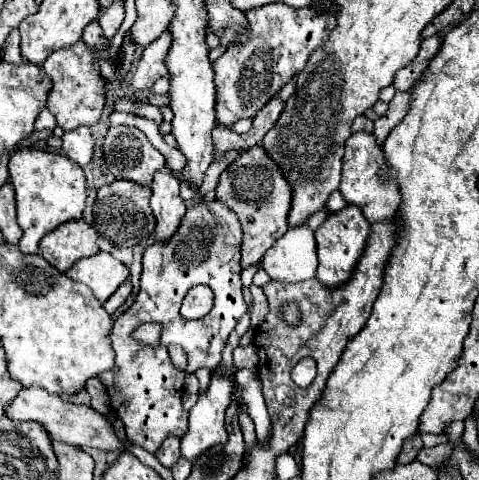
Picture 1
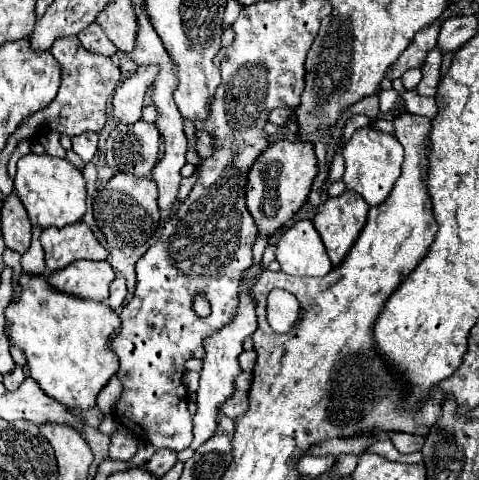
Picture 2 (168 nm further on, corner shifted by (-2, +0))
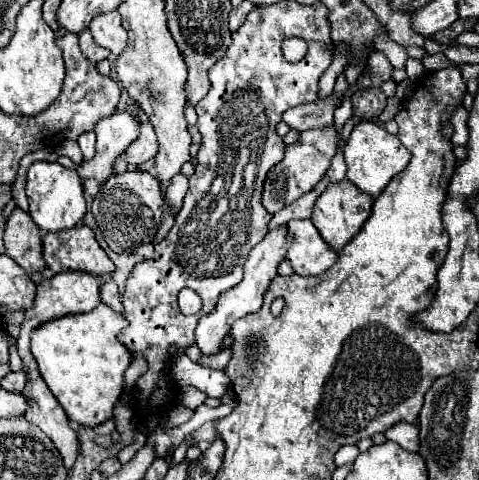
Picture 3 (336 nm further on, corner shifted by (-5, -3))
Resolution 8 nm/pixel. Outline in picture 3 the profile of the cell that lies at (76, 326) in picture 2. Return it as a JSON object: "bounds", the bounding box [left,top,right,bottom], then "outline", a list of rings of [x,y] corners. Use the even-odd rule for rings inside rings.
{"bounds":[32,303,132,427],"outline":[[[100,303],[88,313],[66,315],[34,329],[32,355],[48,389],[72,421],[96,427],[112,417],[114,403],[122,393],[124,371],[132,361],[128,349],[116,341],[116,335],[126,325],[128,321],[122,313]]]}

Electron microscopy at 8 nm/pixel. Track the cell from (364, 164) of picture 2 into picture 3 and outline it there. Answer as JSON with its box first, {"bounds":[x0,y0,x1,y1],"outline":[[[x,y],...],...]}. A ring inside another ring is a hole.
{"bounds":[344,121,410,197],"outline":[[[360,121],[344,147],[344,159],[348,165],[346,177],[360,189],[366,191],[370,197],[378,197],[382,189],[390,183],[392,177],[396,177],[408,163],[410,163],[410,151],[400,143],[396,135],[390,135],[382,125],[376,125],[372,121]]]}

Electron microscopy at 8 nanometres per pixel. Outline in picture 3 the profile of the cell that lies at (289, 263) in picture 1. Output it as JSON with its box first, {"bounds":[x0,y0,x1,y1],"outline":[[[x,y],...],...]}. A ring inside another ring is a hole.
{"bounds":[286,219,338,277],"outline":[[[310,219],[290,221],[288,233],[292,235],[292,243],[288,247],[286,259],[296,275],[318,277],[336,263],[338,255],[324,243]]]}

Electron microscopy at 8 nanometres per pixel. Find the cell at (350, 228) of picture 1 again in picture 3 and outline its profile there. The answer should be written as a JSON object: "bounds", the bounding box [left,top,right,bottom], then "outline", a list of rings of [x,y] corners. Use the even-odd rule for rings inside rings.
{"bounds":[312,179,374,251],"outline":[[[344,179],[340,183],[328,183],[326,191],[316,199],[314,213],[312,213],[312,223],[320,231],[322,239],[334,251],[340,251],[362,229],[364,221],[370,217],[372,203],[374,203],[374,199],[368,193],[360,191],[356,185],[352,185],[348,179]]]}

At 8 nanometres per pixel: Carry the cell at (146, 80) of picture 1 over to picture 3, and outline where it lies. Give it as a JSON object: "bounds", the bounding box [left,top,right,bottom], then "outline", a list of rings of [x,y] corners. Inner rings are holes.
{"bounds":[78,109,140,183],"outline":[[[122,109],[114,115],[102,119],[96,123],[96,155],[92,161],[84,161],[78,167],[78,173],[82,181],[96,179],[104,183],[112,175],[112,163],[114,159],[138,137],[138,125],[140,117],[130,111]]]}

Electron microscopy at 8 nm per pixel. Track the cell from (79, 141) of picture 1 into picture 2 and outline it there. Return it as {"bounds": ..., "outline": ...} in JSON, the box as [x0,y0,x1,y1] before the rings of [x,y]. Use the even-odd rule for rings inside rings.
{"bounds":[71,132,99,162],"outline":[[[83,132],[79,136],[73,136],[71,138],[73,152],[77,156],[81,156],[85,162],[91,162],[91,158],[97,152],[97,140],[99,140],[99,134],[97,132]]]}

